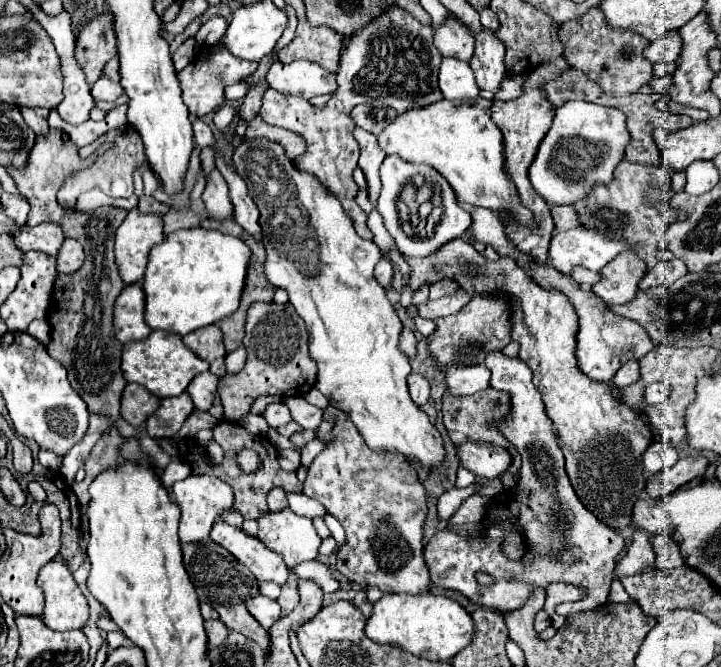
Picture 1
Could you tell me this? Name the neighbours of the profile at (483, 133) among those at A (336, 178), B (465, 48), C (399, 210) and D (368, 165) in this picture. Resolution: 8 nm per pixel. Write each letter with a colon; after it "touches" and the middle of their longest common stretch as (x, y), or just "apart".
A: touches (419, 107)
B: apart
C: touches (429, 166)
D: touches (380, 146)

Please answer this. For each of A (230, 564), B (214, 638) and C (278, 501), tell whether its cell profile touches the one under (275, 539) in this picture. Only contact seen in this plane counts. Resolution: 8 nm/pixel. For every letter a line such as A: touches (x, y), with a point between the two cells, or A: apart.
A: apart
B: apart
C: touches (278, 510)

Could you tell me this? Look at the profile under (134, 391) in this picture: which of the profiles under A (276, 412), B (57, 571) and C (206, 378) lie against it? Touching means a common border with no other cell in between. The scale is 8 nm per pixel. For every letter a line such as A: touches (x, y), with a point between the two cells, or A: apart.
A: apart
B: apart
C: apart

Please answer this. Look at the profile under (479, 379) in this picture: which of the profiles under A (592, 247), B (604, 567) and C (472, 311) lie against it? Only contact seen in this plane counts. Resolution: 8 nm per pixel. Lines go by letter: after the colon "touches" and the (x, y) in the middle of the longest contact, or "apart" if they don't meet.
A: apart
B: touches (490, 373)
C: touches (463, 364)

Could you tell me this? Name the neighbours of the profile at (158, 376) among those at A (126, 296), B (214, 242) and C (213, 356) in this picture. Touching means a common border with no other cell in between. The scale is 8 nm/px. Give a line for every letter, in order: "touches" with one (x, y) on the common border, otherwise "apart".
A: touches (139, 339)
B: touches (168, 331)
C: touches (195, 353)

